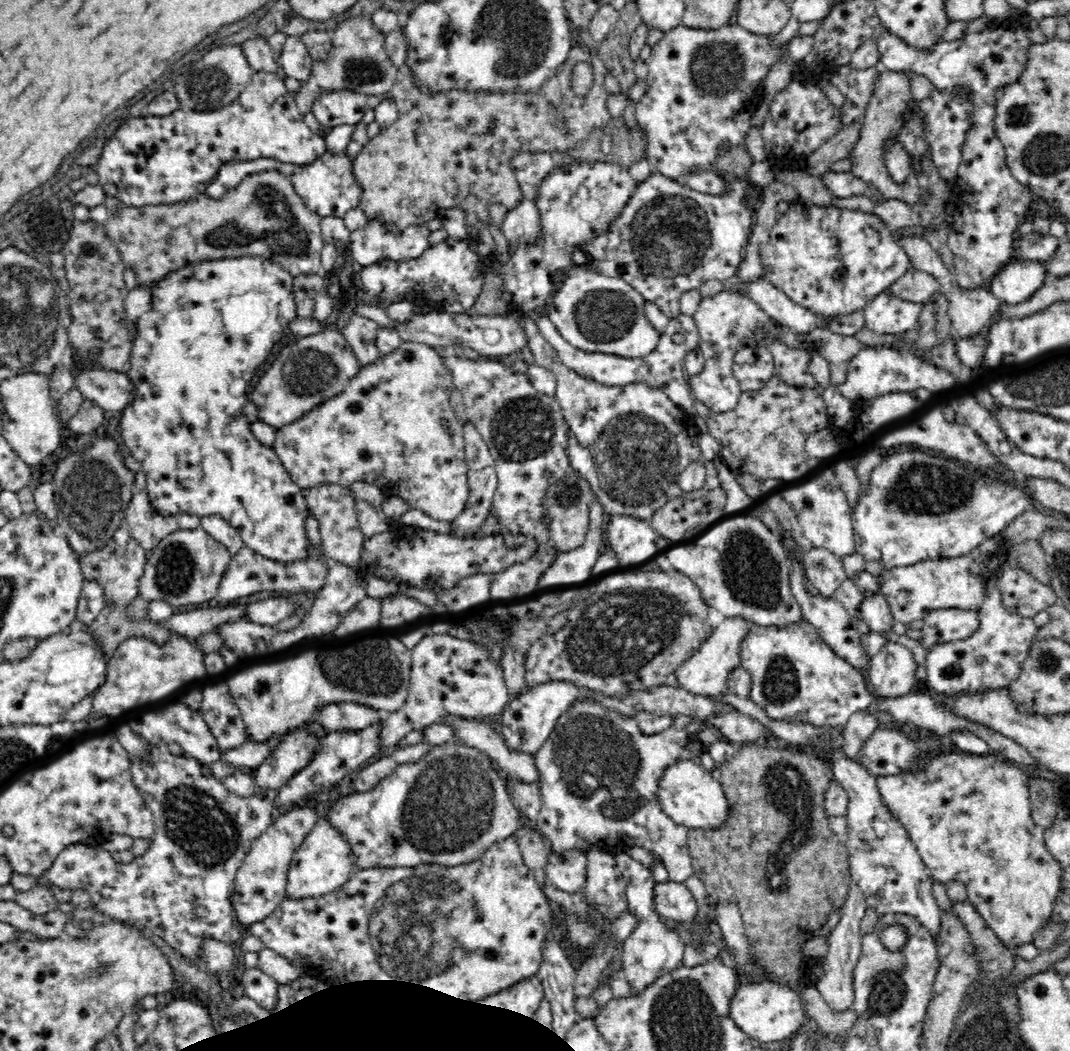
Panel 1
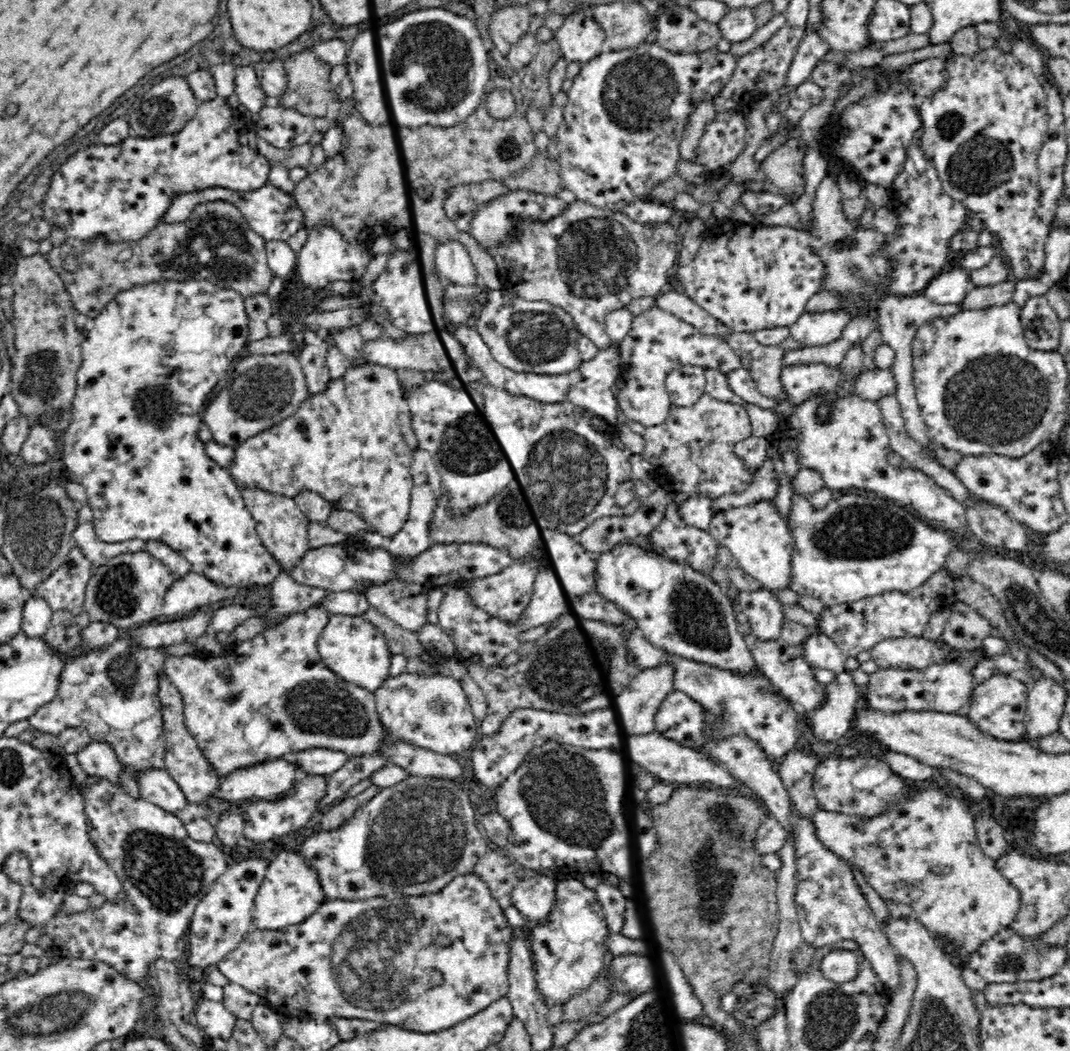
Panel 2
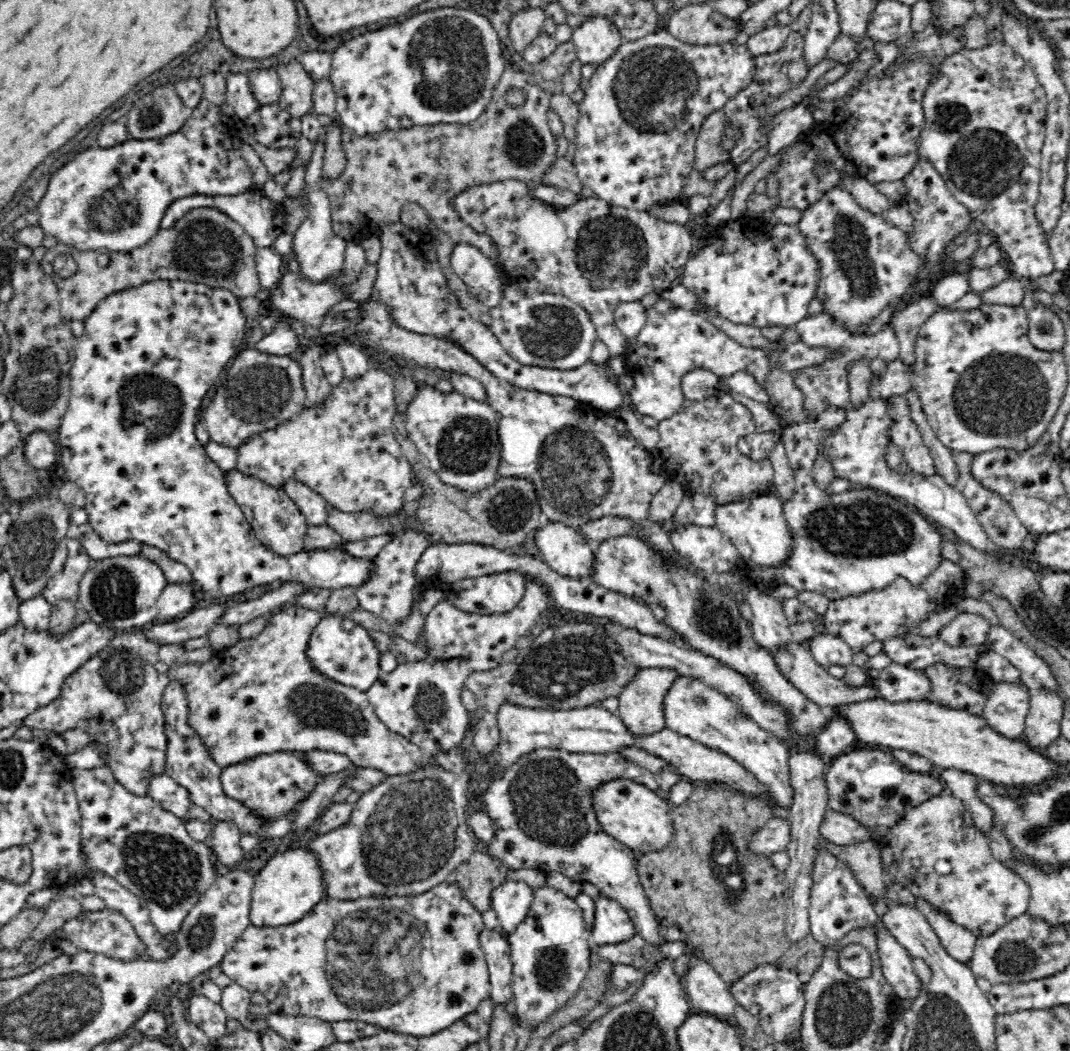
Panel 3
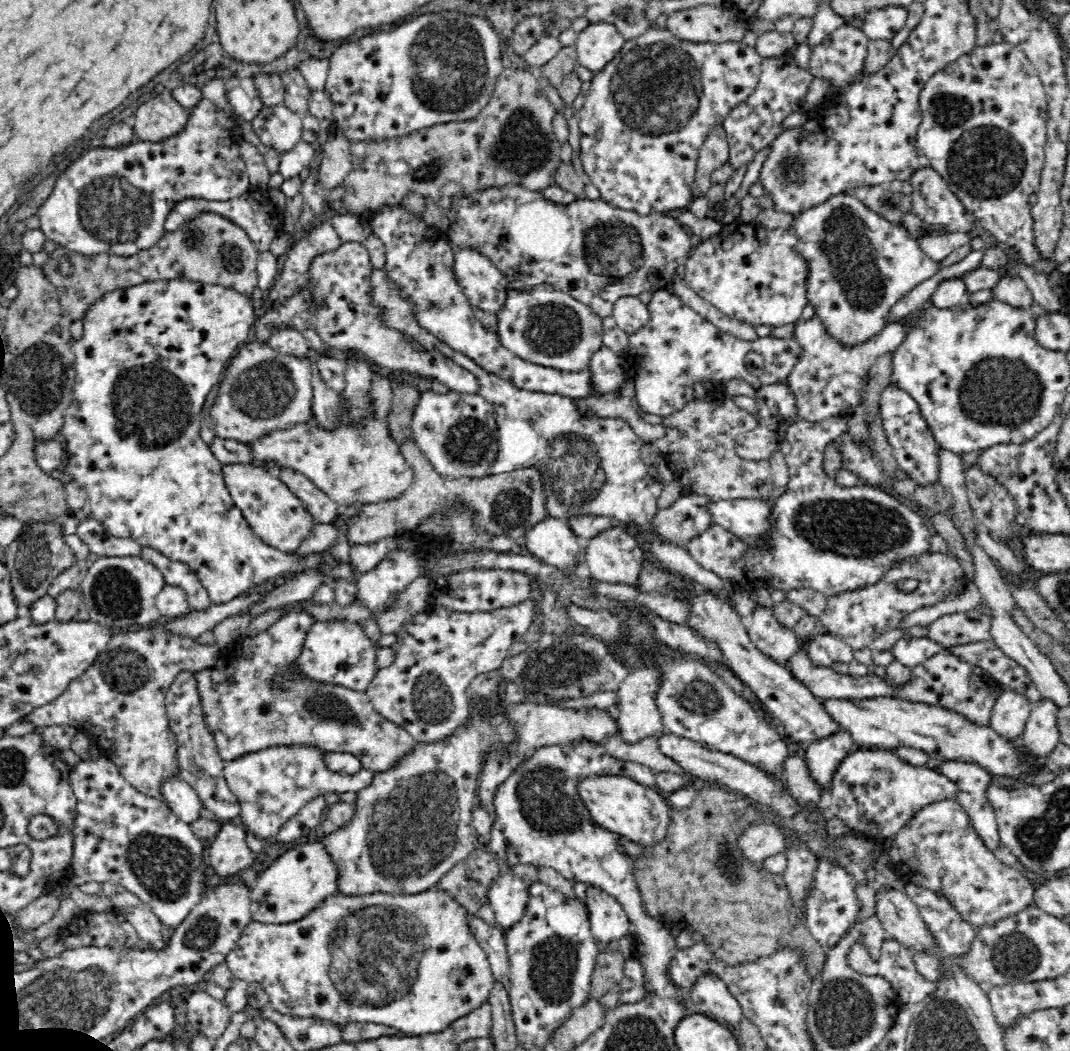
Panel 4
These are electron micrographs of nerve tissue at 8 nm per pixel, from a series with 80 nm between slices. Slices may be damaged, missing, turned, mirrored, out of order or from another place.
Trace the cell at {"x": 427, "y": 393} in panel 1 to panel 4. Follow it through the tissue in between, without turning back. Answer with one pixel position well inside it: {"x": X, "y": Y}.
{"x": 358, "y": 463}

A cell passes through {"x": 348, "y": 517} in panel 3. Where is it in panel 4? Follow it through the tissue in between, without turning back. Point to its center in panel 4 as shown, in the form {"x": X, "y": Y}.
{"x": 506, "y": 505}

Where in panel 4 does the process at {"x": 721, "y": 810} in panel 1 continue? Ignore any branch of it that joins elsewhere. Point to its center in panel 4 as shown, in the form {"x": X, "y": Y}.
{"x": 639, "y": 814}

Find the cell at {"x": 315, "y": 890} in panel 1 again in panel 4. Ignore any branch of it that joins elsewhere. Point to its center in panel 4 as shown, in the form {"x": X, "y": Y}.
{"x": 300, "y": 879}

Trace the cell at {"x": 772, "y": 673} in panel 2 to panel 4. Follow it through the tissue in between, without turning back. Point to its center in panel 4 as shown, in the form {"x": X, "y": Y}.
{"x": 825, "y": 684}

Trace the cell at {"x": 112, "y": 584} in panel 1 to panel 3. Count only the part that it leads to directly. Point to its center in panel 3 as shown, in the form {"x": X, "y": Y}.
{"x": 65, "y": 585}

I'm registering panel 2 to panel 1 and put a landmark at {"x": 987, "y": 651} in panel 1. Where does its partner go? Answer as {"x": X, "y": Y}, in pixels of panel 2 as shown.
{"x": 932, "y": 684}

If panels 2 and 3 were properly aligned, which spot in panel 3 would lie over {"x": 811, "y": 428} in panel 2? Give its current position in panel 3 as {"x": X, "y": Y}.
{"x": 818, "y": 426}

